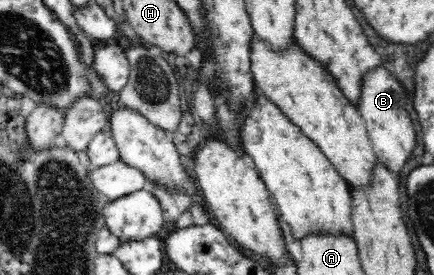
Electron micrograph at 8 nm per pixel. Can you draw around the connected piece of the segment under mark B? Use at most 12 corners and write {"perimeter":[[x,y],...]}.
{"perimeter":[[384,65],[357,107],[377,161],[396,176],[416,147],[402,85]]}

